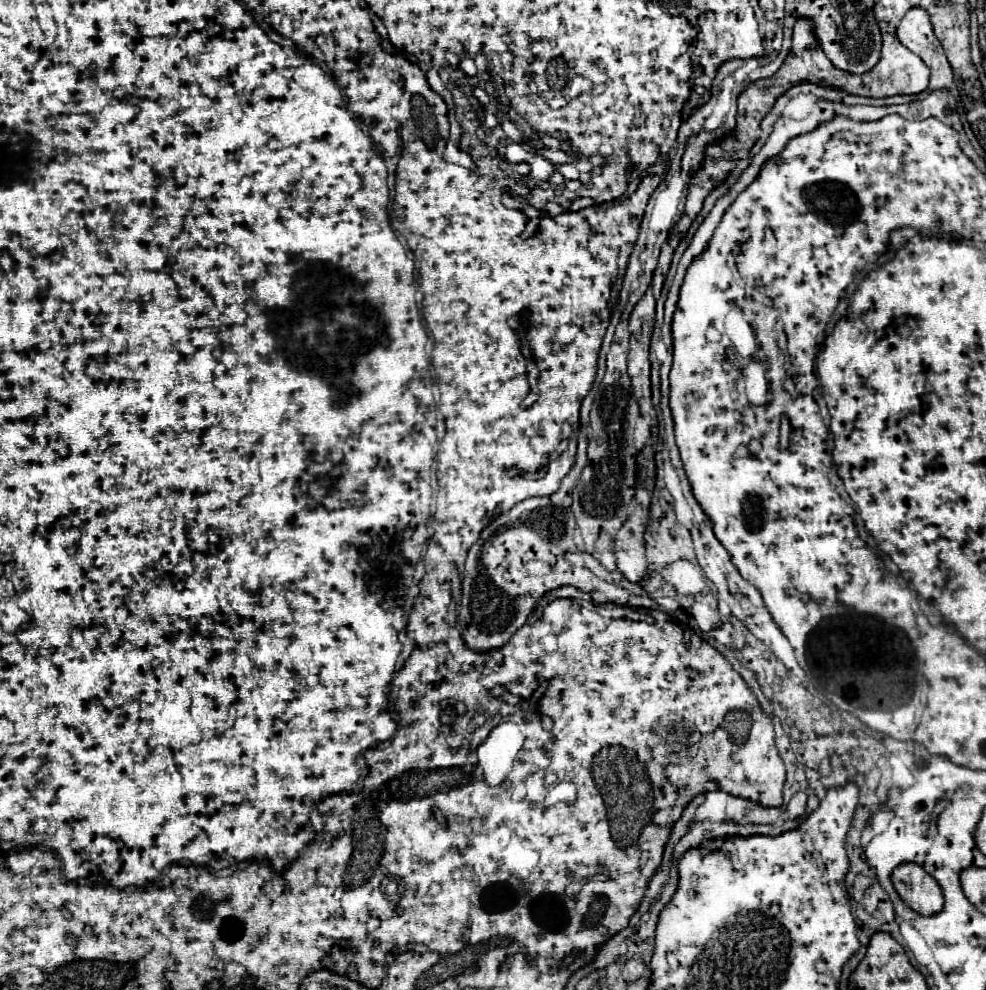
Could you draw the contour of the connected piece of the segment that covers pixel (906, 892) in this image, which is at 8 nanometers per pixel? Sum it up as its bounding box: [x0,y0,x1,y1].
[892,863,944,915]

